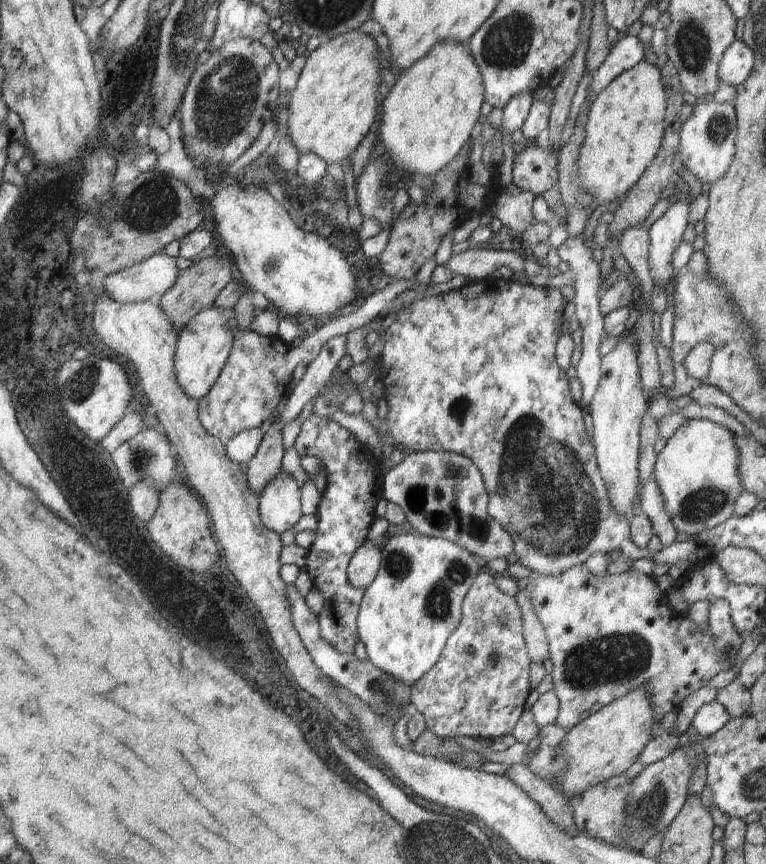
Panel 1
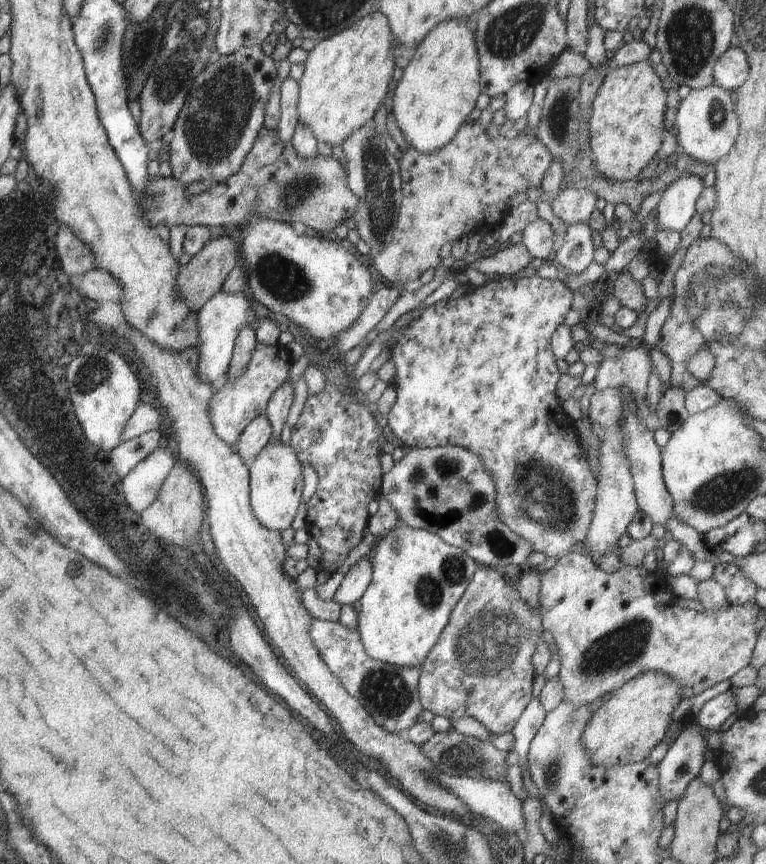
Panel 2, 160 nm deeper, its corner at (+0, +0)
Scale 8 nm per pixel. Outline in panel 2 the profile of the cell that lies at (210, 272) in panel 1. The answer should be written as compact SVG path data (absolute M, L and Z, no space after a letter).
M221 235L211 239L187 262L182 265L176 279L177 291L191 311L198 312L202 305L221 290L231 268L240 259L240 248L232 236Z

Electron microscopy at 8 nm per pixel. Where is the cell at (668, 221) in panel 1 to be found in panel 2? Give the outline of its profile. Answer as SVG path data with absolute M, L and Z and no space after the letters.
M694 172L670 183L657 206L661 227L677 233L684 230L696 214L695 204L704 187L703 177Z

